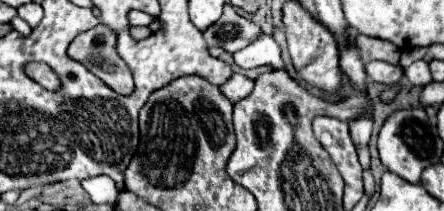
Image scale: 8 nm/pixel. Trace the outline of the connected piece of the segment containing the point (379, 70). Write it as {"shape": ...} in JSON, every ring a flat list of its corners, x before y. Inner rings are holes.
{"shape":[[369,62,365,70,369,80,377,84,397,84,403,78,403,68,391,66,387,62]]}

